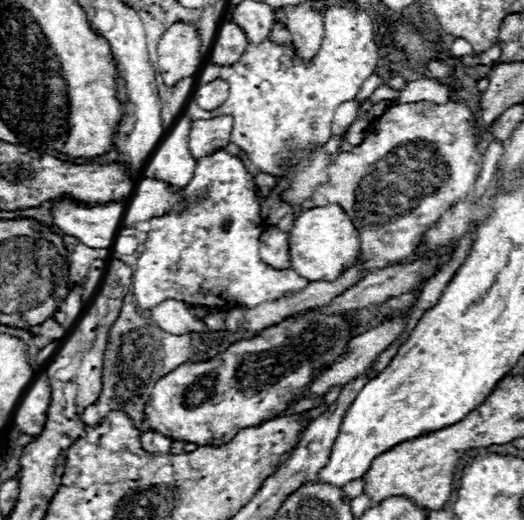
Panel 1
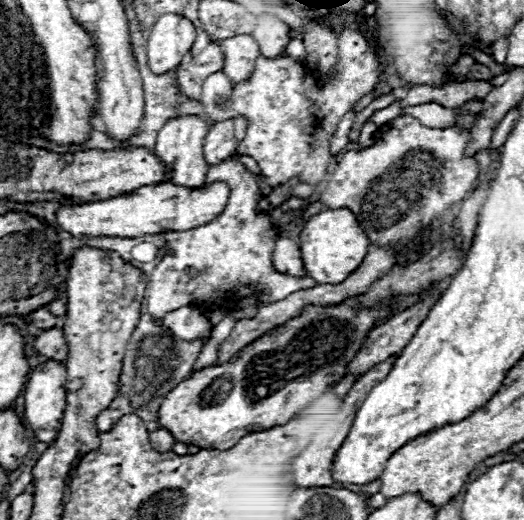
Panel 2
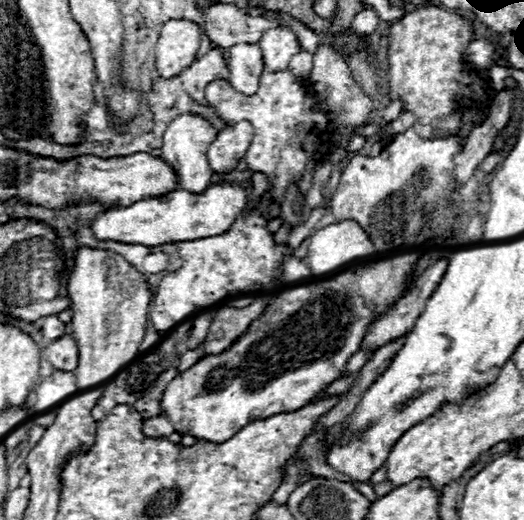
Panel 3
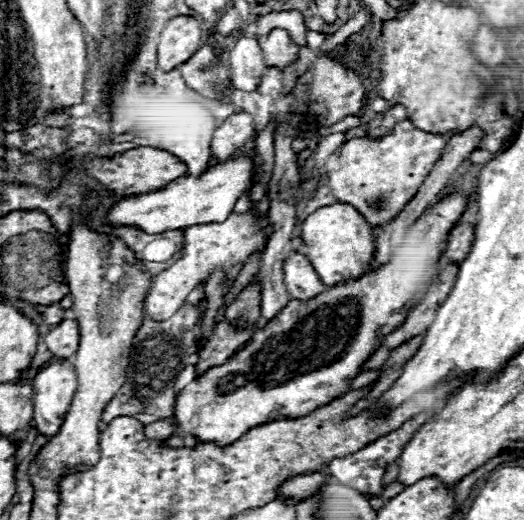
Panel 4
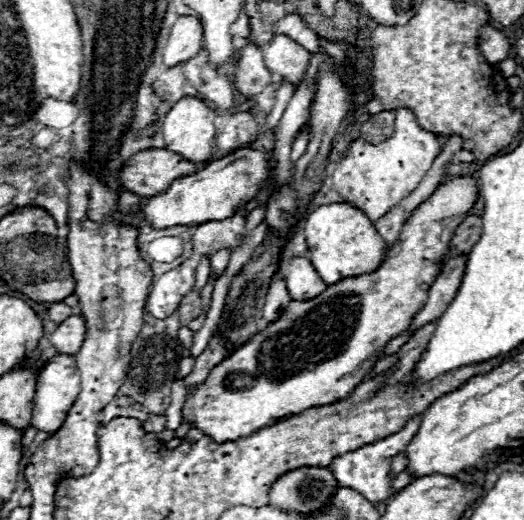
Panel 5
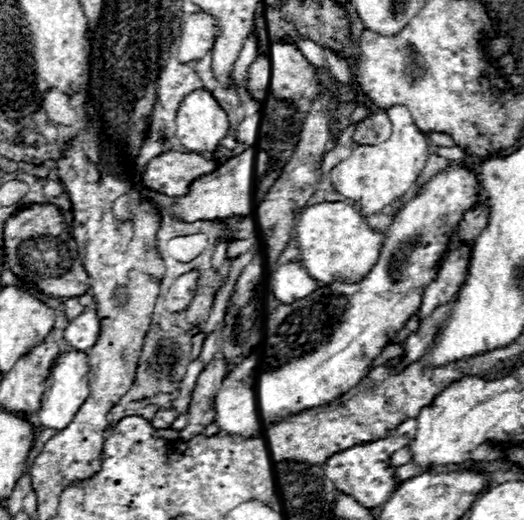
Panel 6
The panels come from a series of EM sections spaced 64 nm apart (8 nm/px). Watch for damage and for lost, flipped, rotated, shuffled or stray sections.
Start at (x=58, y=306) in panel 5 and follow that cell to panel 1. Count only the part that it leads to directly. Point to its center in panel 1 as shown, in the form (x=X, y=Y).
(x=50, y=329)

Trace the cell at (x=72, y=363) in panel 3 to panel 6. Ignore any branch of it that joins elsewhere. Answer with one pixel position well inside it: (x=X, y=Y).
(x=84, y=331)

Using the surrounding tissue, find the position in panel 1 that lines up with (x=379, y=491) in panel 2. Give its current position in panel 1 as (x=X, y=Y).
(x=372, y=487)

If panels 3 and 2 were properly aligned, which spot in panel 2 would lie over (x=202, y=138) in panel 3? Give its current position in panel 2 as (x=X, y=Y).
(x=199, y=130)

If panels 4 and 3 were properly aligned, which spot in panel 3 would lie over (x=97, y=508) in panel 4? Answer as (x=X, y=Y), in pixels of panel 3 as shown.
(x=94, y=500)

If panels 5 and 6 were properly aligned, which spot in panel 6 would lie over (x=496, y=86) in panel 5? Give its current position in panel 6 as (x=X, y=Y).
(x=490, y=86)

